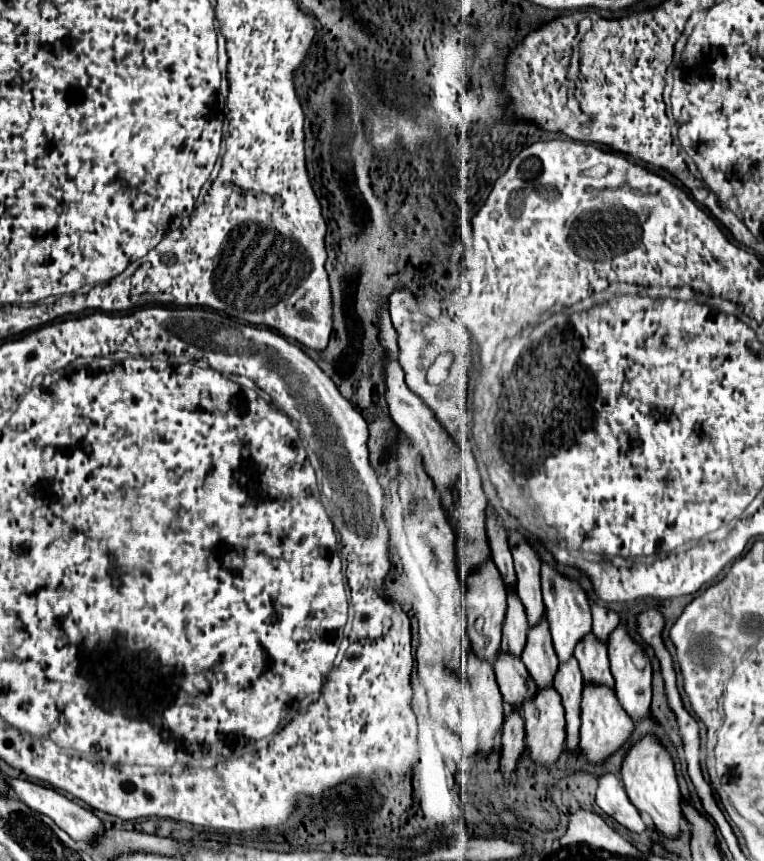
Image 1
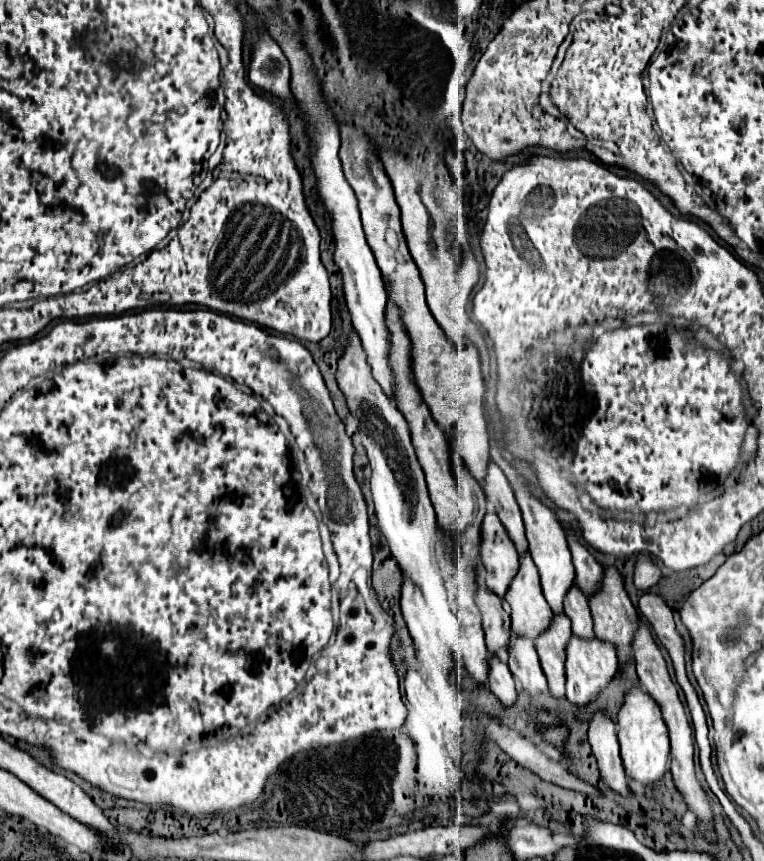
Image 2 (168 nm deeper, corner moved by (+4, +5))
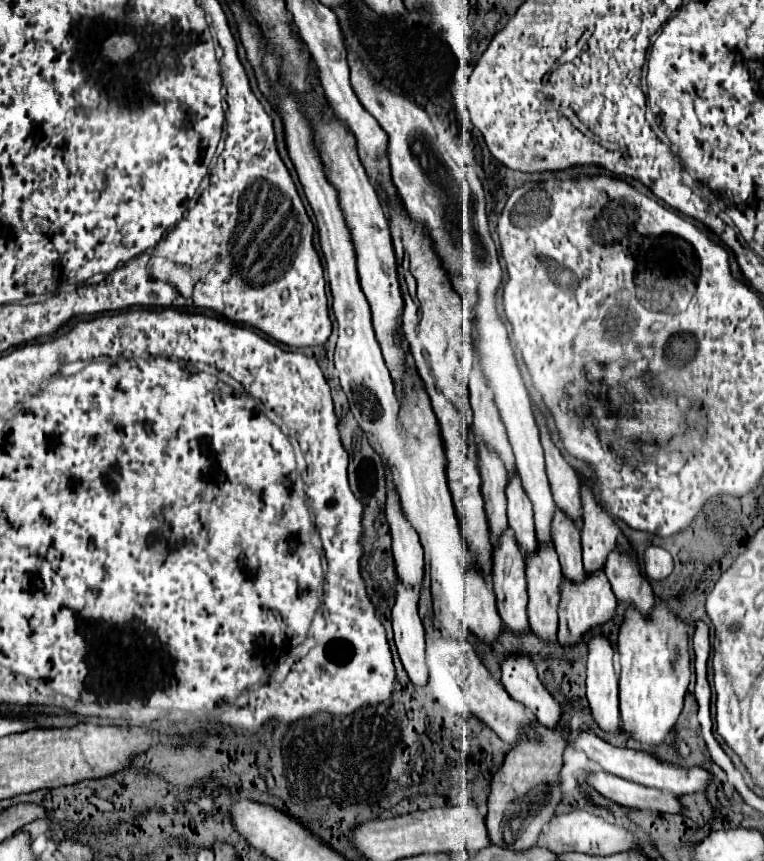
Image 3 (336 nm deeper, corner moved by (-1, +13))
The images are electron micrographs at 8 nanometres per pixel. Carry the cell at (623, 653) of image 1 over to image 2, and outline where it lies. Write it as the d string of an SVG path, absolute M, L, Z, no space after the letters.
M607 566L603 568L603 580L601 580L601 586L599 590L595 592L593 598L587 598L589 602L589 610L591 610L591 616L593 616L593 628L595 628L595 634L601 638L601 640L607 640L607 642L613 642L615 648L617 648L617 656L619 656L619 662L629 662L633 660L633 652L631 652L631 644L633 644L633 634L637 630L637 610L635 606L631 604L625 588L623 588L623 576L619 574L617 568L613 566Z

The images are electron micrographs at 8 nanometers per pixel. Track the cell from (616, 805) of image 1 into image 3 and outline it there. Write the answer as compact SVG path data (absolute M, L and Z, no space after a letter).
M592 636L588 642L588 702L600 730L616 736L620 732L618 676L614 672L614 648L604 636Z

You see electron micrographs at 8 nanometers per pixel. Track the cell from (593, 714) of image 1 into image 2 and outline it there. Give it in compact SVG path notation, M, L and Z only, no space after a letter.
M571 634L569 644L565 648L567 660L565 660L565 676L567 676L567 698L573 704L587 704L599 696L599 692L613 680L617 672L617 650L611 642L599 640L597 636L585 640L575 634Z

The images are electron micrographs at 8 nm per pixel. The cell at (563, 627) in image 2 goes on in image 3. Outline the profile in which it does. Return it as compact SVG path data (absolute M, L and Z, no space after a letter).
M538 546L538 554L526 560L526 578L528 578L528 618L532 632L546 644L558 642L558 604L560 604L560 588L562 588L562 572L558 564L558 556L554 548Z

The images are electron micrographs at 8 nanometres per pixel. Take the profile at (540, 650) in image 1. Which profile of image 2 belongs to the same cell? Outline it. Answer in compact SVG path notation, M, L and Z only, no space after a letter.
M529 552L519 558L519 570L511 580L503 600L511 606L513 632L537 638L537 634L549 626L553 616L551 606L541 592L539 574Z

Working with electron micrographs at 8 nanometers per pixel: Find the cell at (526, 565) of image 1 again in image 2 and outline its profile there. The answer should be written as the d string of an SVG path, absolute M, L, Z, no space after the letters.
M493 460L487 462L487 470L485 470L485 478L483 478L481 488L487 496L489 506L499 514L501 522L505 524L511 540L515 542L517 552L519 554L525 552L527 540L525 540L525 528L523 528L519 504L515 500L515 494L513 494L513 488L511 488L507 476Z

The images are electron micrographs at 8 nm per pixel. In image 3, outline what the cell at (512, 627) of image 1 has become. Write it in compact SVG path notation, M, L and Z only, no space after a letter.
M478 442L478 460L482 472L482 496L484 496L484 510L488 518L490 538L498 544L498 538L504 536L508 530L508 516L506 516L506 470L496 454L486 450L482 442Z

